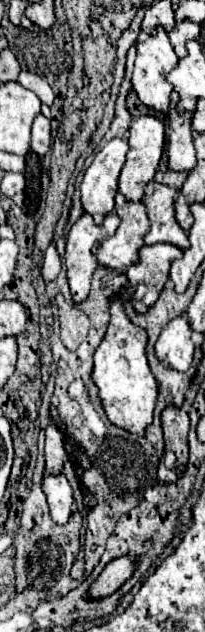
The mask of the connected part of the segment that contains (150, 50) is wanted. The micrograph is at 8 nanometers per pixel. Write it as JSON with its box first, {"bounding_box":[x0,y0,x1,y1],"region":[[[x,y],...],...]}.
{"bounding_box":[132,26,178,112],"region":[[[158,26],[158,32],[146,42],[138,44],[136,66],[132,74],[132,86],[138,98],[156,112],[168,112],[170,92],[174,86],[166,80],[166,74],[176,68],[178,56],[168,40],[168,32]]]}

